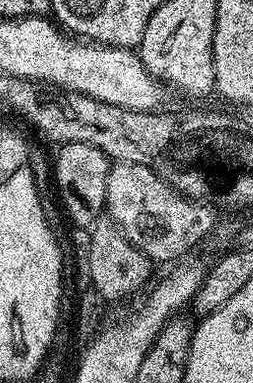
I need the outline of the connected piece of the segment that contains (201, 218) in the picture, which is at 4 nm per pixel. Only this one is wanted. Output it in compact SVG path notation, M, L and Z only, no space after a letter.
M116 163L109 168L104 207L107 220L154 263L179 262L183 253L190 252L211 231L217 216L213 206L183 197L150 171L150 167L127 163Z

